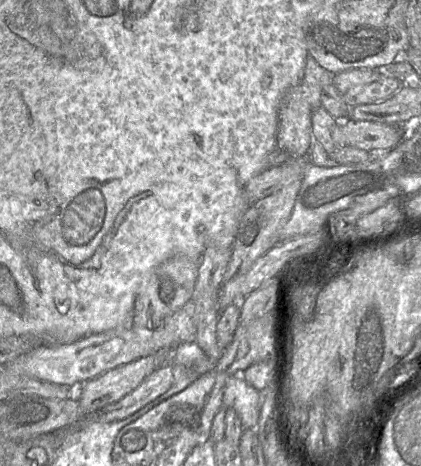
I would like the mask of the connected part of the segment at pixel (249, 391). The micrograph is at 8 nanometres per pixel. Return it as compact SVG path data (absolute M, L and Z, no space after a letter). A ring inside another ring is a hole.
M231 376L223 390L223 407L233 408L243 429L255 429L261 409L261 392L239 376Z

